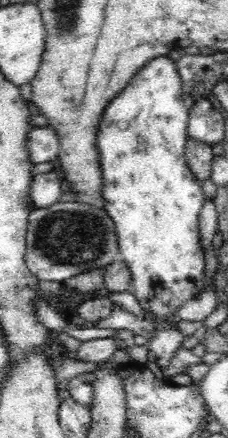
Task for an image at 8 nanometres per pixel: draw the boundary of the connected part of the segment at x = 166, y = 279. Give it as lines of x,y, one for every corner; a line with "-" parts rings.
168,56
151,59
145,67
140,68
140,71
136,73
131,83
128,83
126,89
116,95
114,99
111,99
111,102
106,106
102,114
97,131
96,145
99,151
102,170
101,194
104,198
103,209
114,221
119,247
118,258
125,261
130,270
131,280
127,291
138,299
144,311
152,313
155,317
172,317
172,315
175,315
178,309
180,309
181,305
194,299
202,291
202,287
204,287
204,269
206,269
206,261
204,260
202,244
200,244
199,218
205,197
204,192
202,192
202,183
200,183
200,180
196,178
196,174
190,169
185,156
189,109
184,104
182,95
182,81
178,74
176,62
168,58

